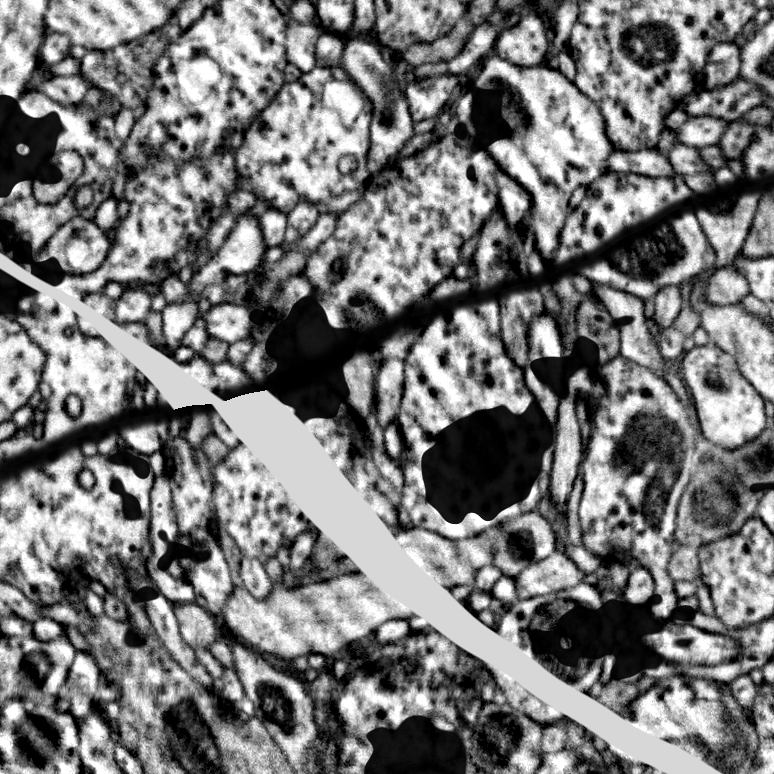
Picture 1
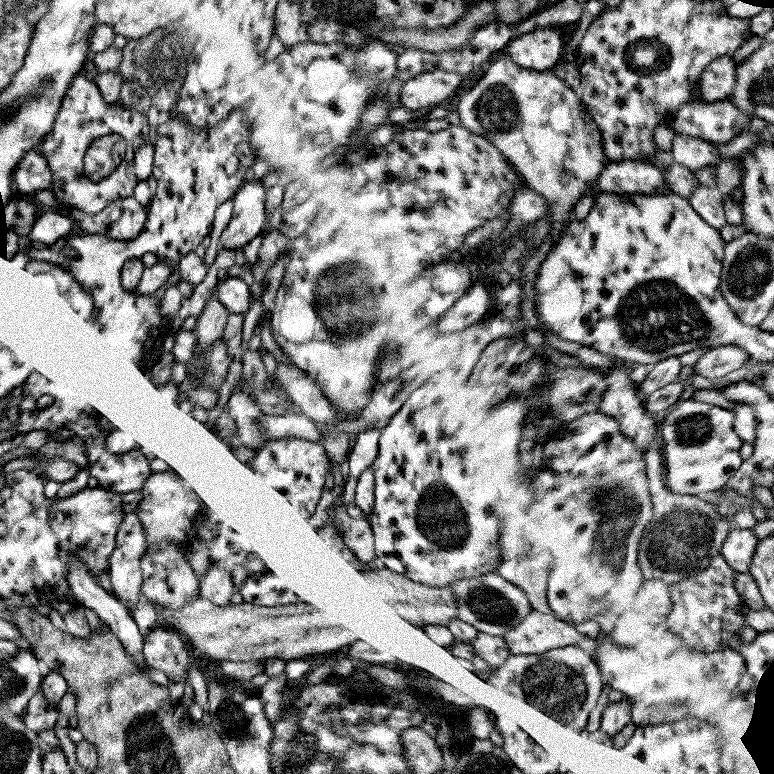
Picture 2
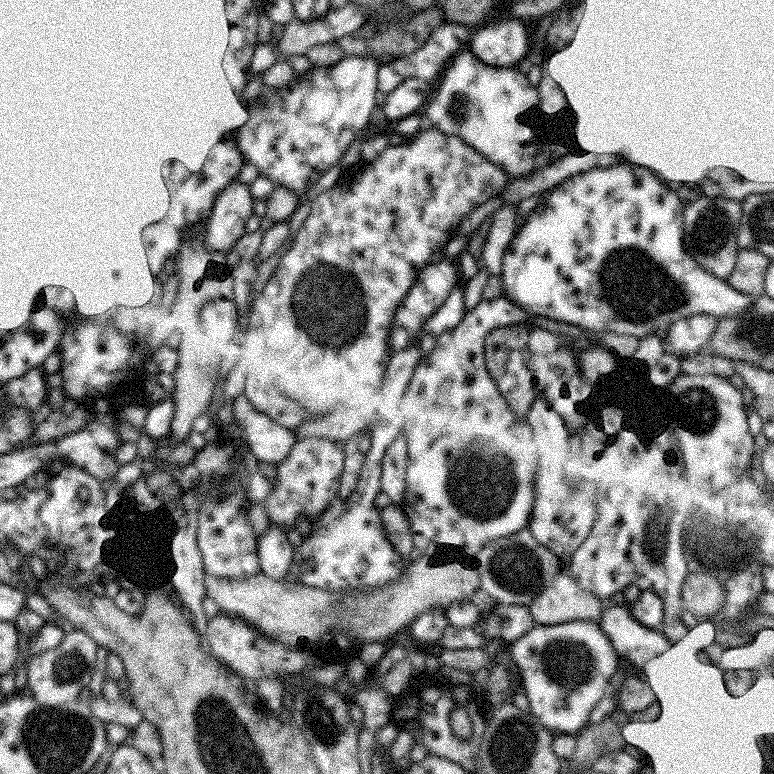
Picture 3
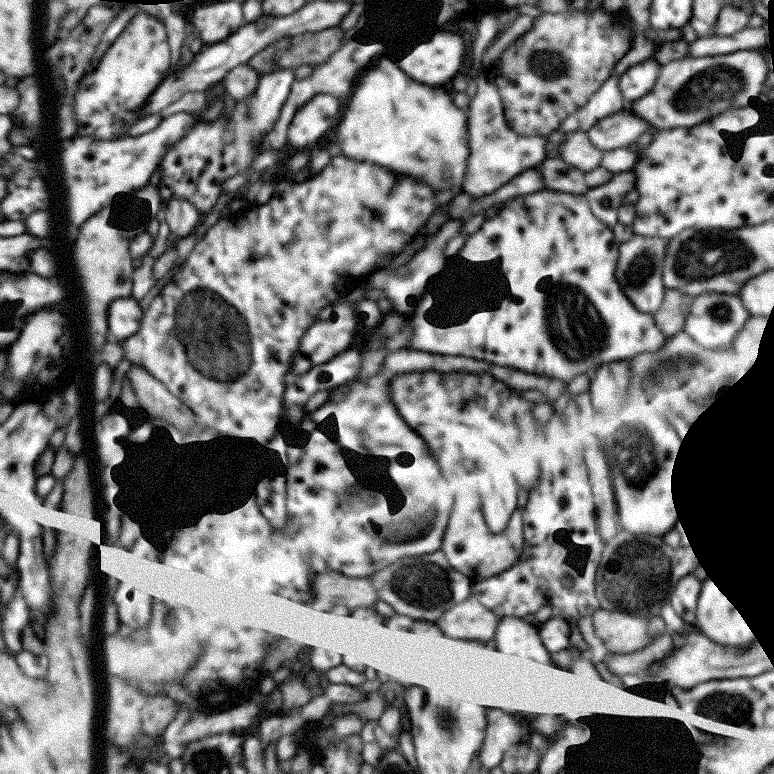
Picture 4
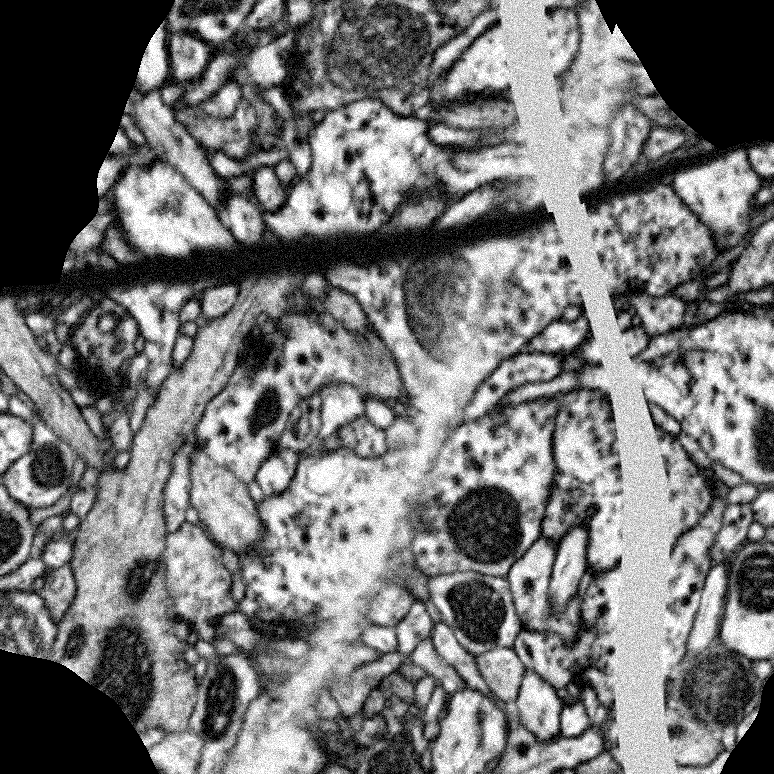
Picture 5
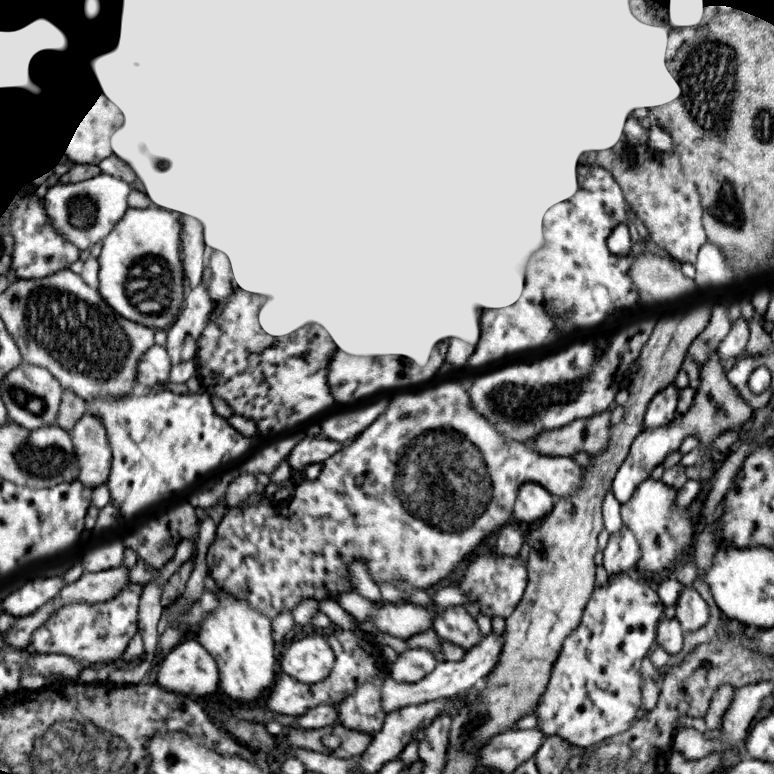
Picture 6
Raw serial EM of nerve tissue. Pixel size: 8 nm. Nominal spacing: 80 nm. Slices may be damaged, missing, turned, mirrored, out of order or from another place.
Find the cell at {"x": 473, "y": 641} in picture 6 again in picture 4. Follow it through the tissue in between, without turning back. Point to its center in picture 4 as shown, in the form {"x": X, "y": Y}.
{"x": 181, "y": 218}

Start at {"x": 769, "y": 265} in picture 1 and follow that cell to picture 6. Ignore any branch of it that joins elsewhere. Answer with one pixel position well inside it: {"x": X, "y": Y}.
{"x": 176, "y": 473}

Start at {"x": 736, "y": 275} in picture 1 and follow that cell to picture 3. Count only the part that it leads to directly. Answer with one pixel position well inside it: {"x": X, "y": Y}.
{"x": 686, "y": 336}

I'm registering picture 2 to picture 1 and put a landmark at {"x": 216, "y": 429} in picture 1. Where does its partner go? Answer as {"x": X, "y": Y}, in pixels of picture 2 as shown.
{"x": 237, "y": 433}

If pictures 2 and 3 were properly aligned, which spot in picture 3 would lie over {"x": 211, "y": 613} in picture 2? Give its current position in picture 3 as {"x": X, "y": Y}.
{"x": 275, "y": 596}

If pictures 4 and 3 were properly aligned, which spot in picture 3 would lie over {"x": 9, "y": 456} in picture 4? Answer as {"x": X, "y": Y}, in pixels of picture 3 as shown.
{"x": 97, "y": 449}

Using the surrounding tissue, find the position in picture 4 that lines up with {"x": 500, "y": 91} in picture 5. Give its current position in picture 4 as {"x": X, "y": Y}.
{"x": 148, "y": 81}

